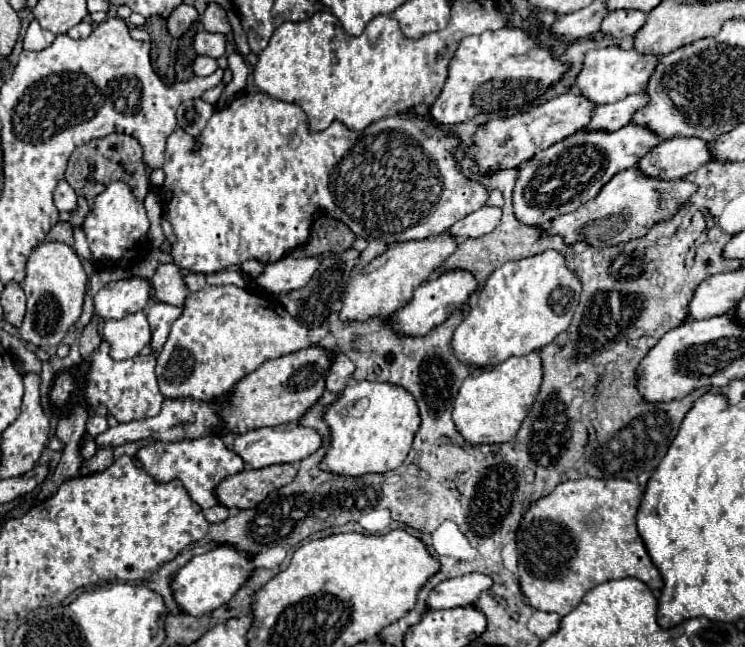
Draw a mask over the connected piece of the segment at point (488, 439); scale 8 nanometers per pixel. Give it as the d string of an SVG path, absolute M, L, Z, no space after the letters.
M531 351L523 357L509 357L507 361L495 367L473 369L469 377L463 381L453 407L453 421L459 433L471 445L511 441L517 435L521 421L527 417L539 393L541 377L543 365L539 351Z

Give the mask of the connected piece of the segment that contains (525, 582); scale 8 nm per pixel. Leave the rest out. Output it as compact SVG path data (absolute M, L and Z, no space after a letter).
M583 477L577 481L559 483L551 495L535 501L525 513L523 523L517 531L519 579L523 593L529 597L529 605L539 611L567 615L579 605L581 597L593 587L611 579L625 579L625 577L637 577L651 589L663 587L663 577L659 577L659 569L651 561L645 543L635 527L635 515L641 497L643 497L643 487L639 483L627 479L607 481L607 479Z

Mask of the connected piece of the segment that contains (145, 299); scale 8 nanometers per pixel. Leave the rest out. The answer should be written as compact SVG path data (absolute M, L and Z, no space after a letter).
M129 277L121 281L111 281L95 295L95 313L101 319L121 319L127 313L145 309L151 297L153 287L149 279Z

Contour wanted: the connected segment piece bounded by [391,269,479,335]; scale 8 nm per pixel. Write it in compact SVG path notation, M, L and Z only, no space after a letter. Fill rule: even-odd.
M453 269L453 271L439 273L439 275L437 273L431 275L431 279L427 279L427 283L423 283L421 287L415 289L411 303L407 303L407 307L399 309L391 317L391 321L395 323L395 331L399 331L403 335L427 335L431 331L431 327L443 323L451 313L459 311L461 305L469 299L469 295L475 293L477 289L479 289L479 283L477 283L475 275L465 269Z

